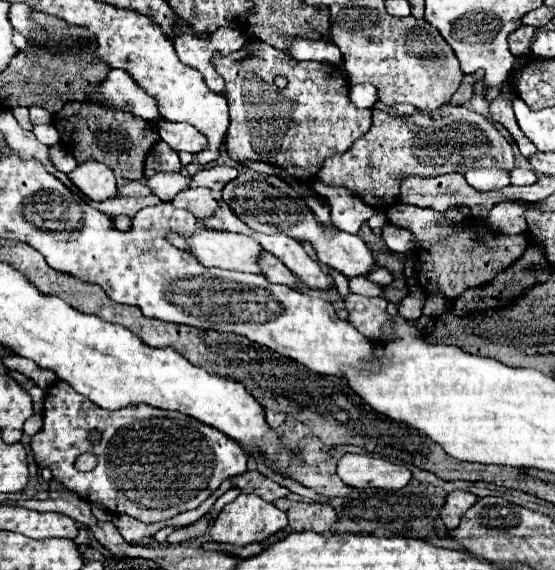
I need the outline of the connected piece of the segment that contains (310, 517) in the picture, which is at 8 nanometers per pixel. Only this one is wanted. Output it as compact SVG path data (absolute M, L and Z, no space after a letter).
M292 501L288 507L288 525L274 533L266 543L274 543L278 539L284 539L284 535L292 531L304 531L312 529L316 533L326 533L336 521L336 513L328 503L296 503Z

